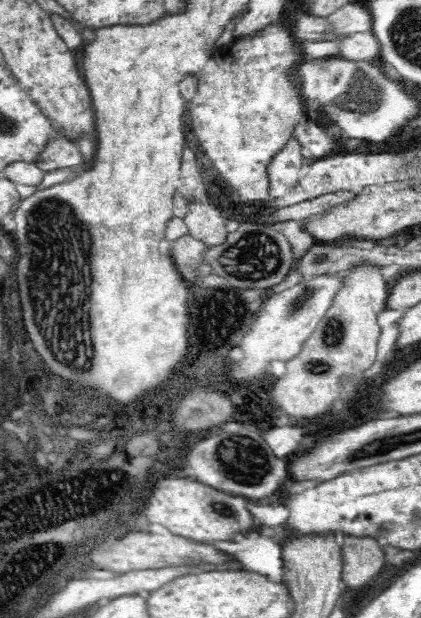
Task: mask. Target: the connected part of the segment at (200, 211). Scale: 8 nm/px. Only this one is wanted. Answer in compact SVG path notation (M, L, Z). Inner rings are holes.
M193 202L189 204L184 216L188 232L205 245L218 245L228 233L225 218L211 204Z

